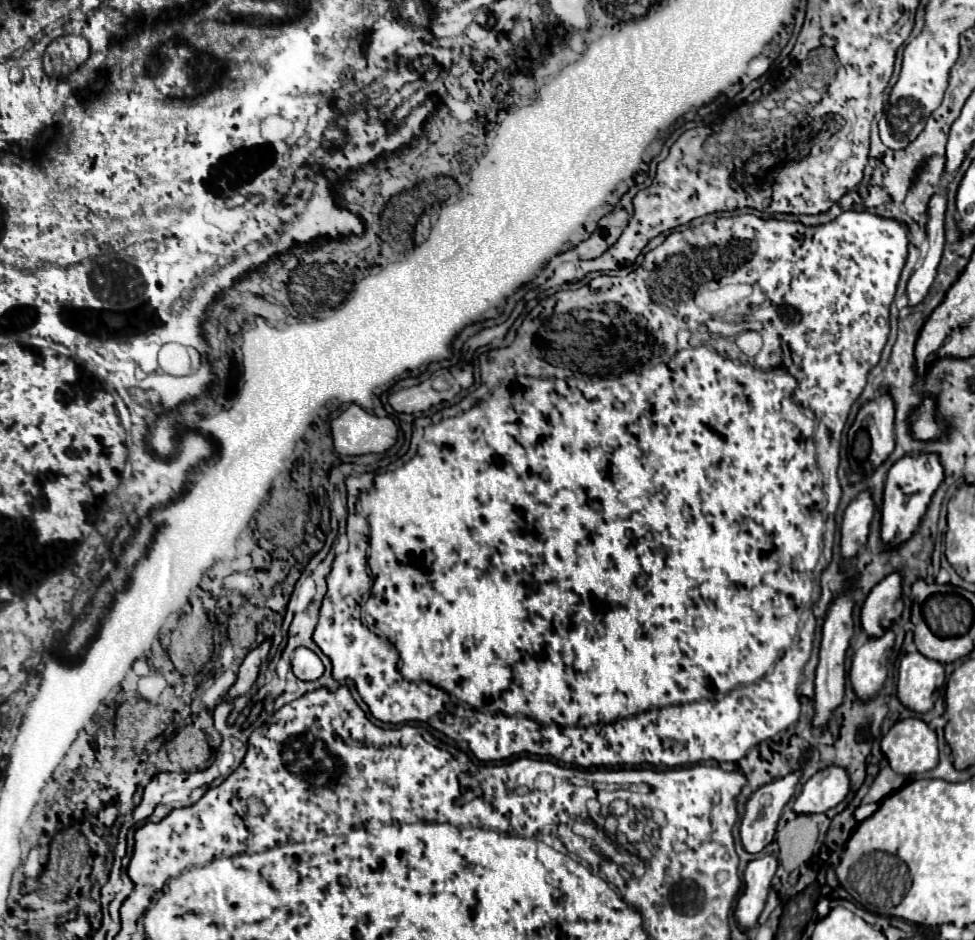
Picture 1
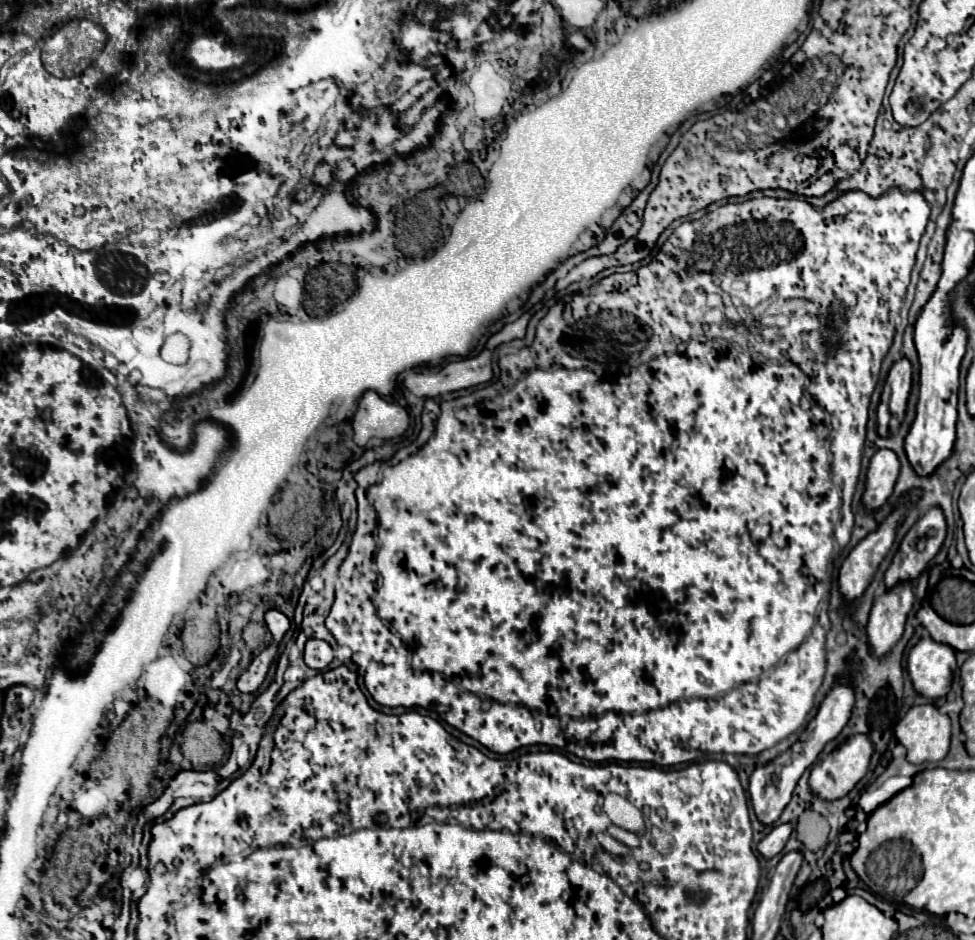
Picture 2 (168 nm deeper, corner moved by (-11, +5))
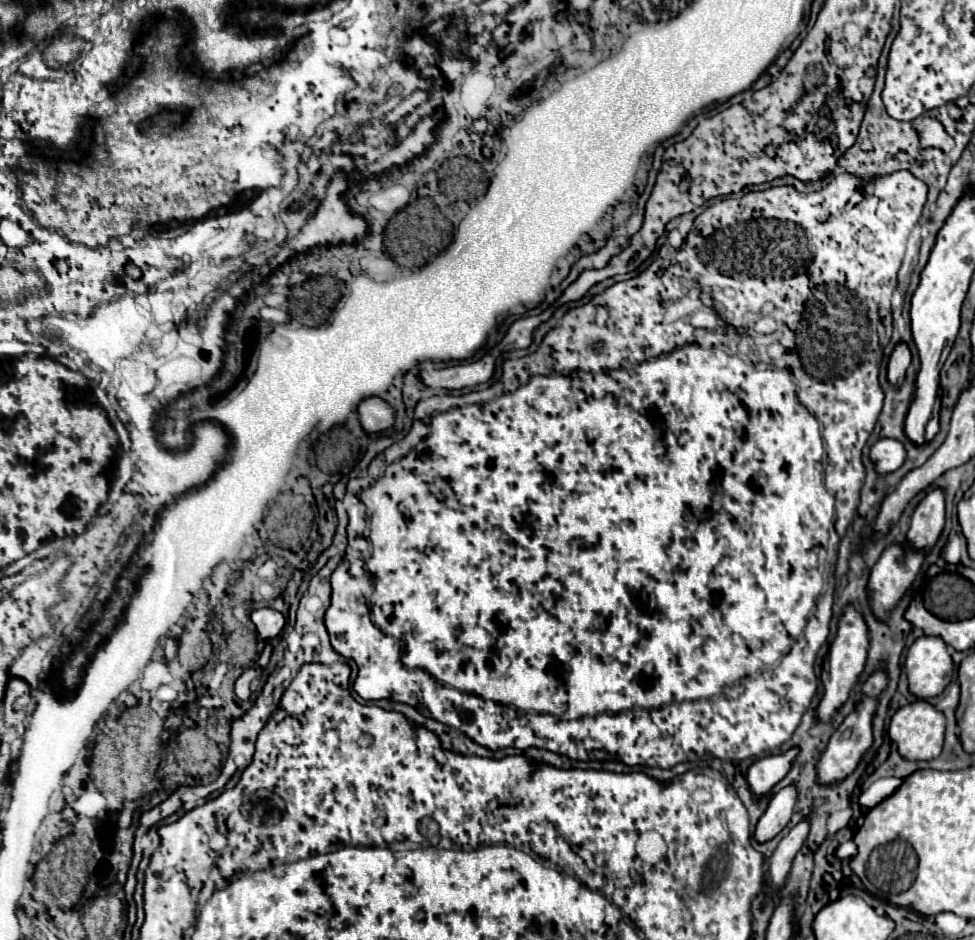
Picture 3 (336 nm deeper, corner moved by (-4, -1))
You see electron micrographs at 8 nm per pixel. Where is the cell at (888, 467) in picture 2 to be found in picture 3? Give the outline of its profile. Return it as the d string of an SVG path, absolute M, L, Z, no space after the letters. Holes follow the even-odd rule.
M879 439L869 453L879 475L887 475L897 471L905 461L905 449L895 439Z

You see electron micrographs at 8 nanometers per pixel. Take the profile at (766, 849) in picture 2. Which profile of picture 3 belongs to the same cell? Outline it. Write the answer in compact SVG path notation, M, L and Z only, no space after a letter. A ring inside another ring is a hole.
M785 787L781 791L777 791L771 797L765 815L759 819L753 837L759 843L767 843L775 835L779 835L787 827L787 823L791 821L795 803L797 803L797 791L795 791L795 787Z

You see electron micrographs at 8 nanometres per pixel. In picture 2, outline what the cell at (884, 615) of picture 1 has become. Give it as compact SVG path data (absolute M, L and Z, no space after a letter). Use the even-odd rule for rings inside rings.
M940 507L928 509L904 535L890 569L886 571L886 587L902 579L916 579L928 561L940 551L946 537L946 517Z

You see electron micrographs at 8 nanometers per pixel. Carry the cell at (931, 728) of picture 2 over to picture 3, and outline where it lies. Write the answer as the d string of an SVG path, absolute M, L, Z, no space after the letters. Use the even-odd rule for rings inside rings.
M915 701L901 707L889 725L889 737L897 743L899 755L907 761L929 761L937 759L943 749L943 733L945 733L945 717L927 701Z

